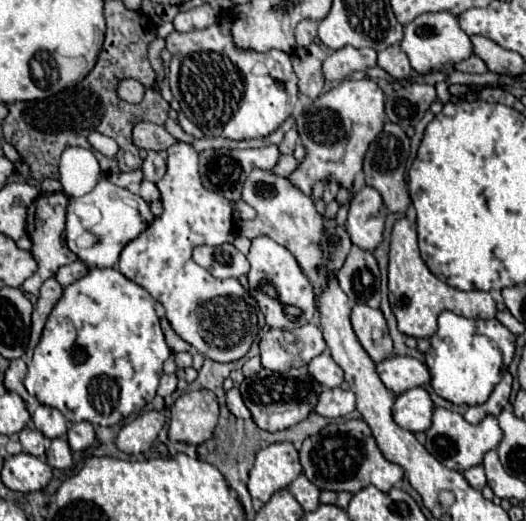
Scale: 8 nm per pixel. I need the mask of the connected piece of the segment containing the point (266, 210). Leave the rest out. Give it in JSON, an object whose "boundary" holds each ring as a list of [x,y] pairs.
{"boundary":[[[254,169],[250,173],[250,185],[242,187],[242,201],[256,211],[256,219],[241,220],[238,223],[238,234],[248,239],[266,235],[284,245],[296,257],[302,271],[308,275],[314,293],[318,295],[322,285],[326,283],[326,277],[318,271],[318,267],[322,265],[322,253],[318,249],[318,241],[322,235],[322,215],[314,209],[312,197],[304,195],[296,185],[290,183],[288,177],[280,177],[264,169]]]}

